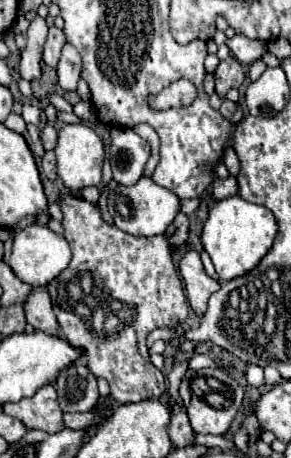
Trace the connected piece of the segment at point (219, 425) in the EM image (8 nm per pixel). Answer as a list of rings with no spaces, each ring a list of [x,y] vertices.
[[[188,378],[182,380],[182,386],[180,386],[180,396],[184,402],[188,402],[186,412],[188,412],[192,430],[200,434],[226,434],[242,404],[242,394],[244,394],[244,388],[238,384],[238,390],[234,390],[230,398],[230,406],[214,408],[192,390]]]

